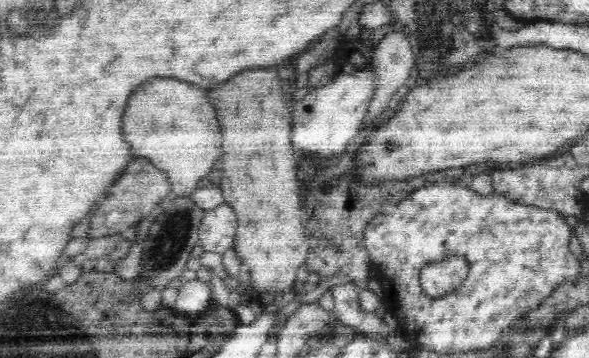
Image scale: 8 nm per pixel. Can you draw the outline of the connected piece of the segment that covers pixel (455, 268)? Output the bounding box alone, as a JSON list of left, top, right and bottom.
[419,256,468,297]

